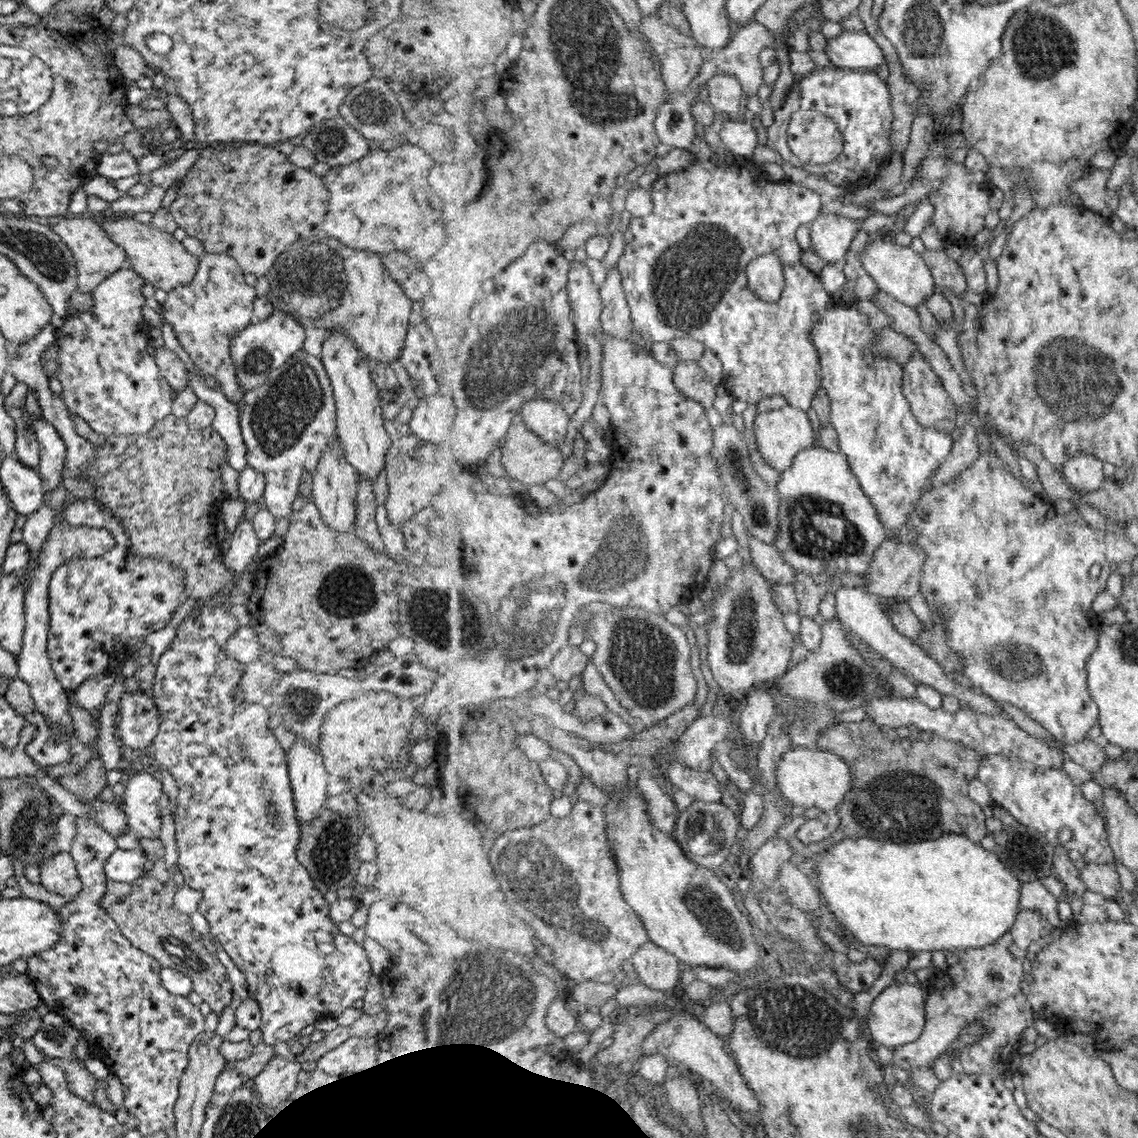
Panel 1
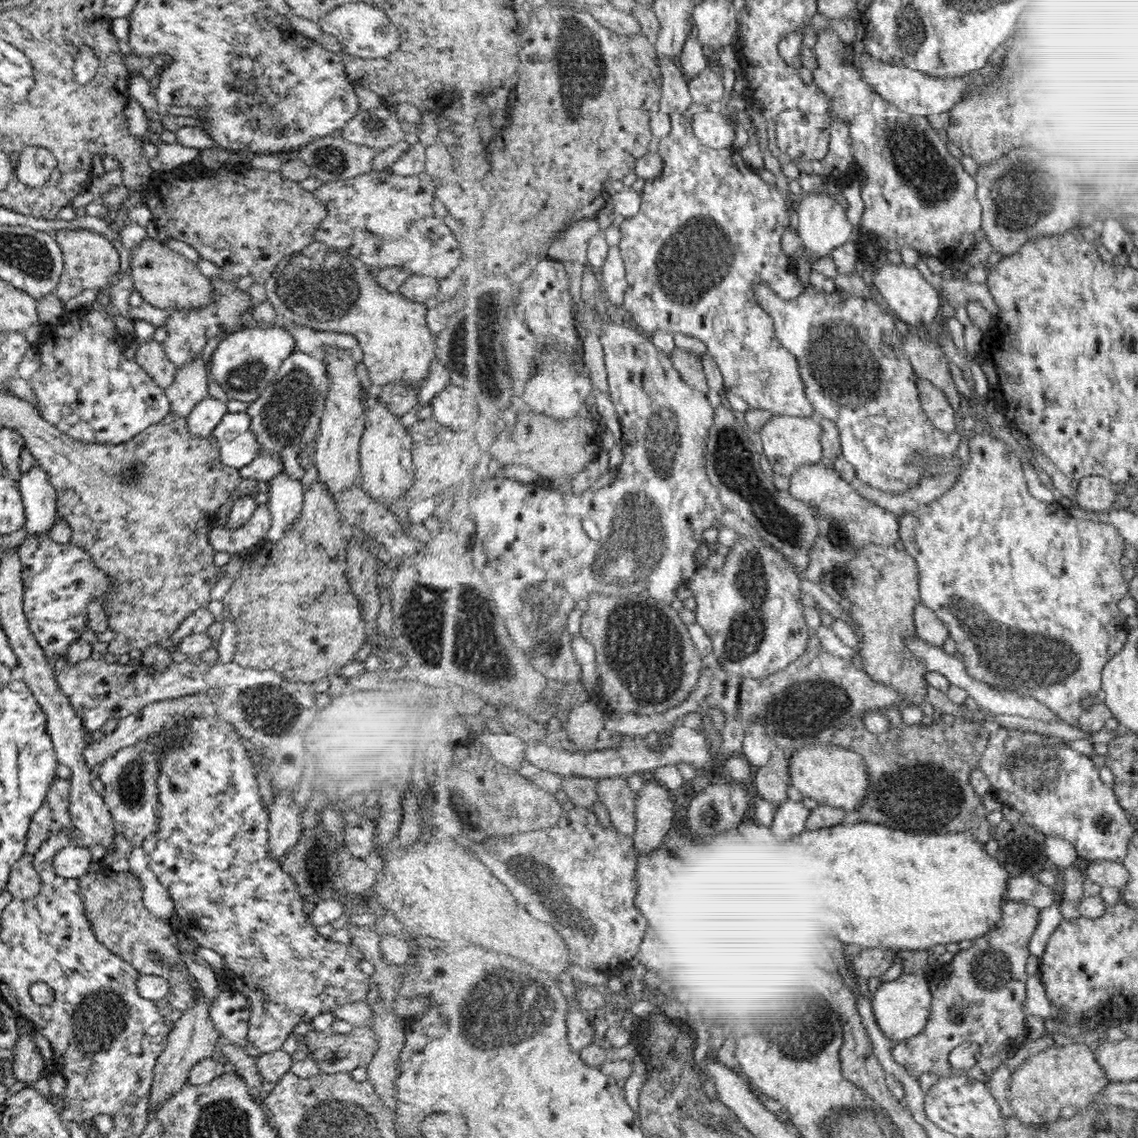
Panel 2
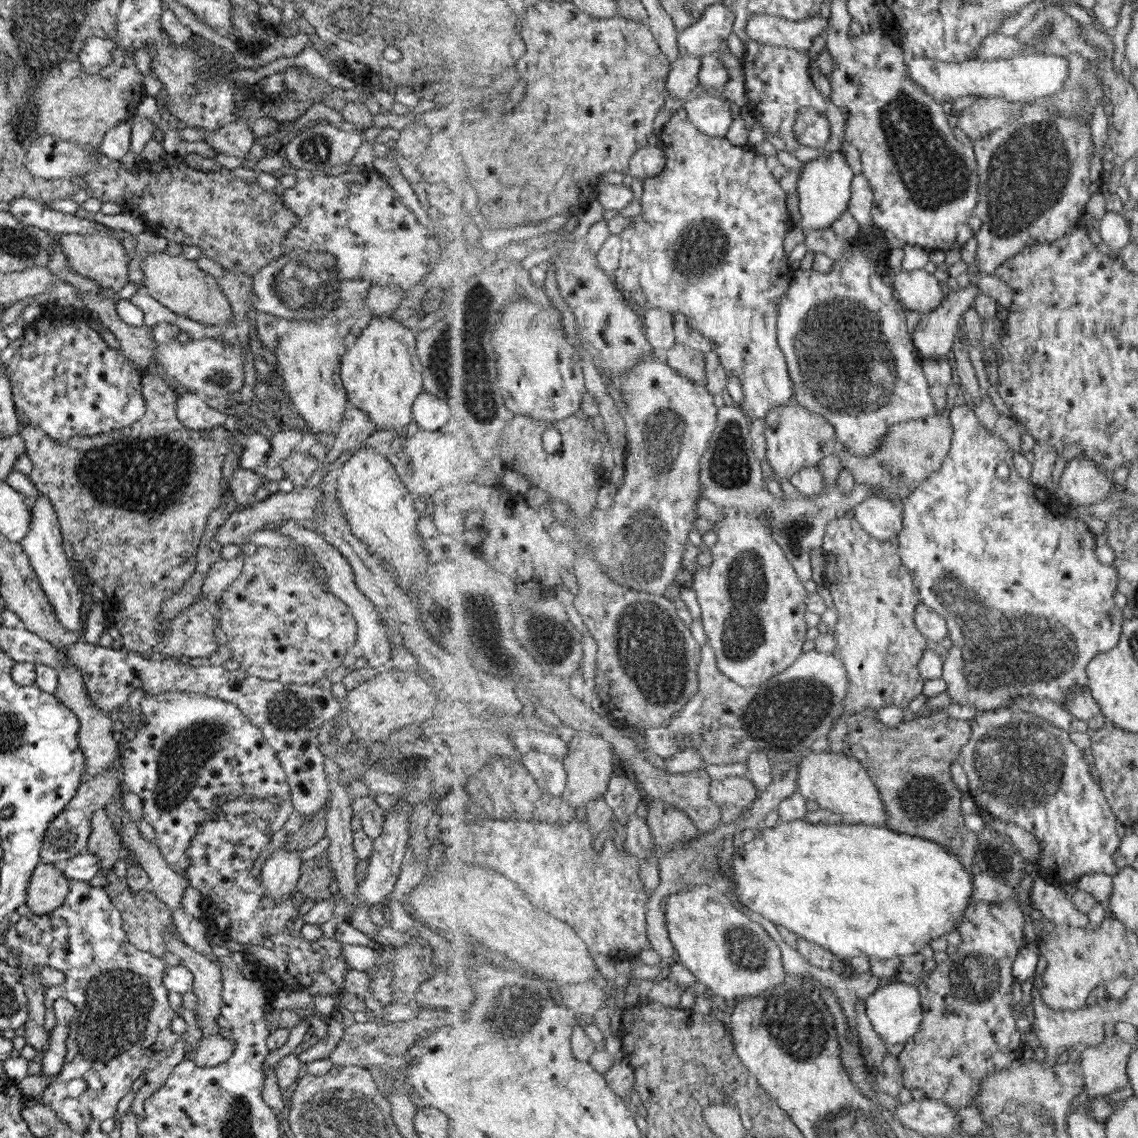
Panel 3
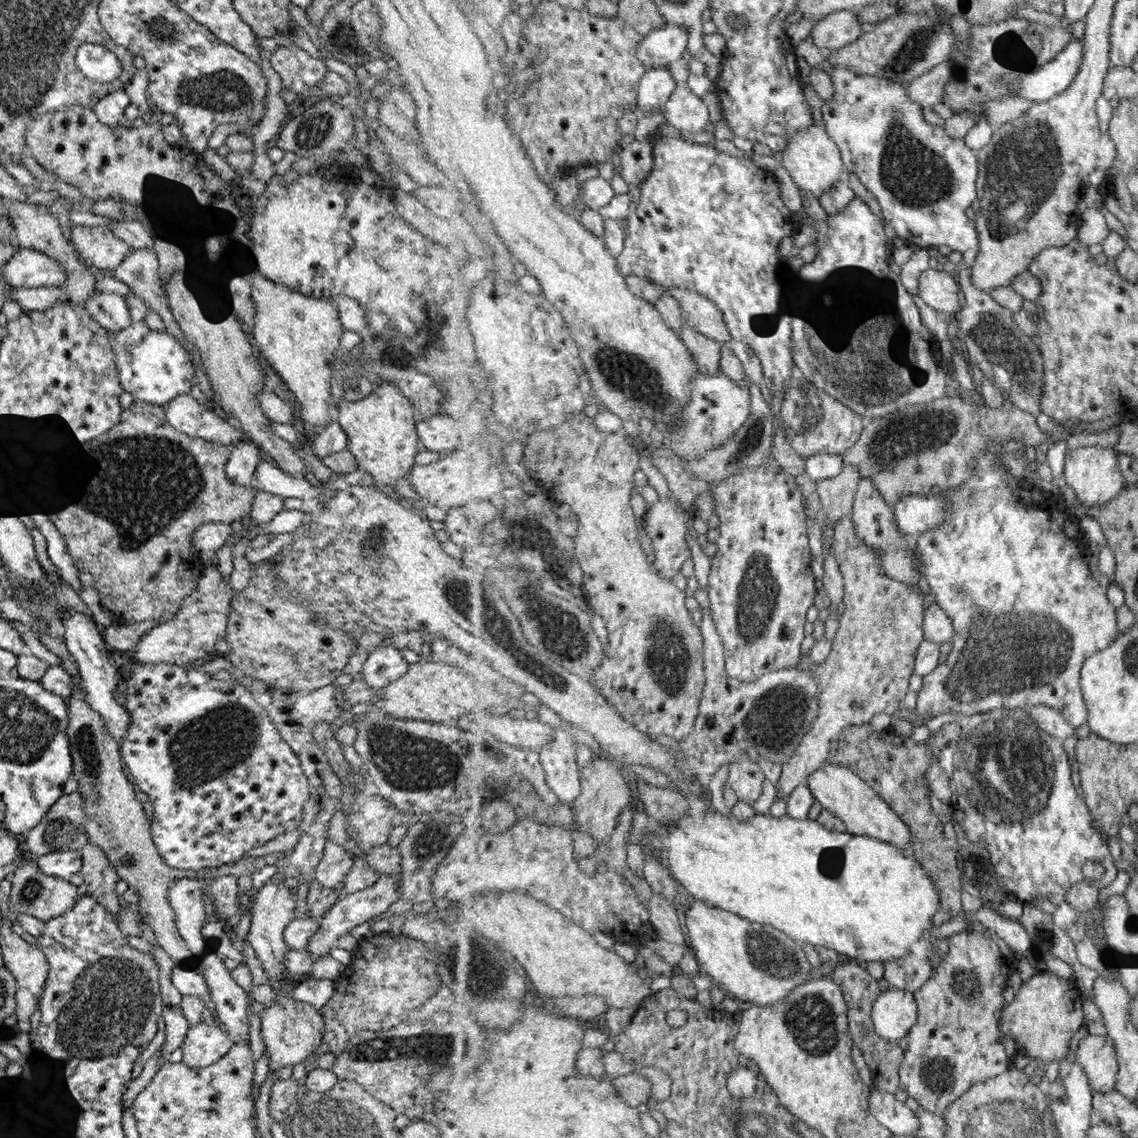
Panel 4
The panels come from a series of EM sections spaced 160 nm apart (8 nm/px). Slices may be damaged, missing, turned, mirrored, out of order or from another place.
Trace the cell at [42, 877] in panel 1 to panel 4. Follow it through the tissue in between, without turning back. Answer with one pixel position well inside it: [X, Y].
[42, 897]

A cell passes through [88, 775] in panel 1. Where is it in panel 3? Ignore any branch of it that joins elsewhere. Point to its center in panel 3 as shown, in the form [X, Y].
[103, 842]

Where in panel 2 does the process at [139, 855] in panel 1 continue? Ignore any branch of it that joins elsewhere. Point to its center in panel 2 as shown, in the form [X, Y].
[71, 863]

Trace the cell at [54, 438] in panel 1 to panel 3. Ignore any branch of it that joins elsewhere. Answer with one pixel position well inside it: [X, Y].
[43, 544]

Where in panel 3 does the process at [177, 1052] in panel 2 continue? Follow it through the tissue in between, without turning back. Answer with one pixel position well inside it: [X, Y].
[207, 985]

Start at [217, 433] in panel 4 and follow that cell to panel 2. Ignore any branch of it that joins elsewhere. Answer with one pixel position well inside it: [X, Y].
[203, 419]

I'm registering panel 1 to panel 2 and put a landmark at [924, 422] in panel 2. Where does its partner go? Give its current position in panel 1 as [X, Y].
[922, 407]

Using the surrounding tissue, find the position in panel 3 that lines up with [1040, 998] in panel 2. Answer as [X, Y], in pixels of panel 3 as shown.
[1028, 1007]

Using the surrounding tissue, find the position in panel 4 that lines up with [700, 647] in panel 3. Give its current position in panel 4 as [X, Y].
[710, 648]

